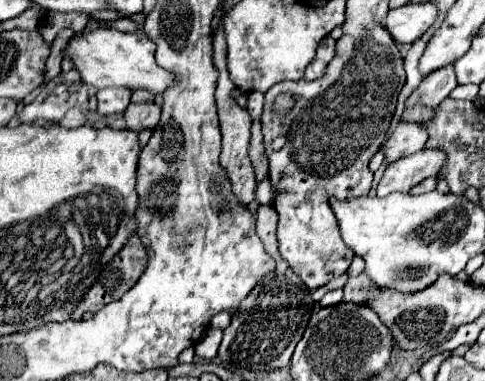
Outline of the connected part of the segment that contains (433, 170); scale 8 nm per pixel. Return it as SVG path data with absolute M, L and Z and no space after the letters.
M423 149L413 155L401 157L387 165L383 179L377 185L377 197L385 197L393 191L407 193L413 185L431 175L437 175L445 163L447 155L439 149Z

